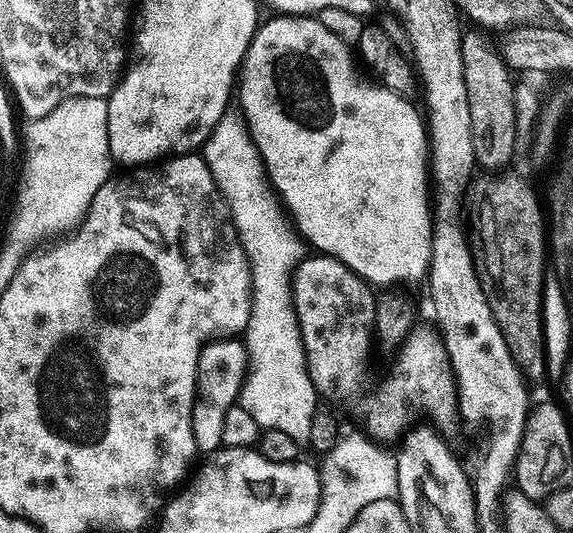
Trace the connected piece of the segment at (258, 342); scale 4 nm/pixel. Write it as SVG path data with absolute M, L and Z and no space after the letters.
M231 109L225 110L204 141L201 154L213 173L213 181L227 200L227 208L231 211L235 232L239 235L241 245L247 254L247 262L251 265L251 316L245 332L247 376L243 379L243 388L239 391L238 406L243 407L245 413L250 413L253 421L257 421L260 428L281 429L281 433L289 433L289 437L307 441L317 410L315 404L317 392L307 372L307 355L303 351L299 322L291 300L291 279L295 275L297 265L305 257L304 240L293 230L284 208L280 206L273 194L267 171L263 168L263 159L259 156L259 150L256 149L250 133L247 132L242 114Z

